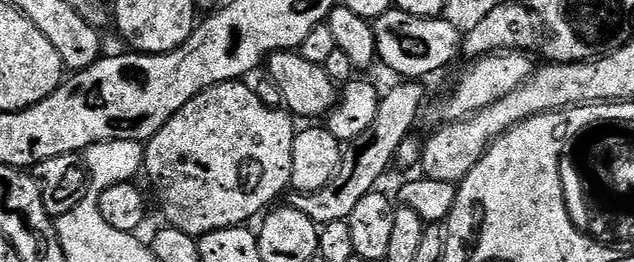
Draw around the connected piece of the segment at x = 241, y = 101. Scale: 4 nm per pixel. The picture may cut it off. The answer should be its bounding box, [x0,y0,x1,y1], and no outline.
[143,80,298,238]

